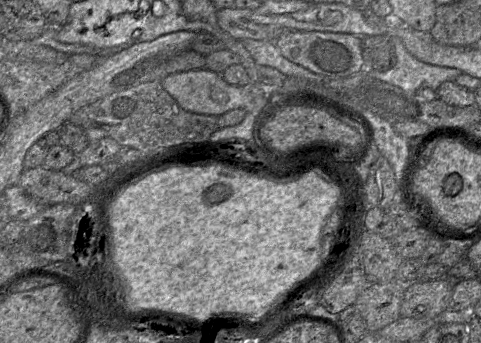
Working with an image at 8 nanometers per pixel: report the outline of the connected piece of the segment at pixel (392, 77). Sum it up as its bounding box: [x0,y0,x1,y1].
[367,36,462,93]

